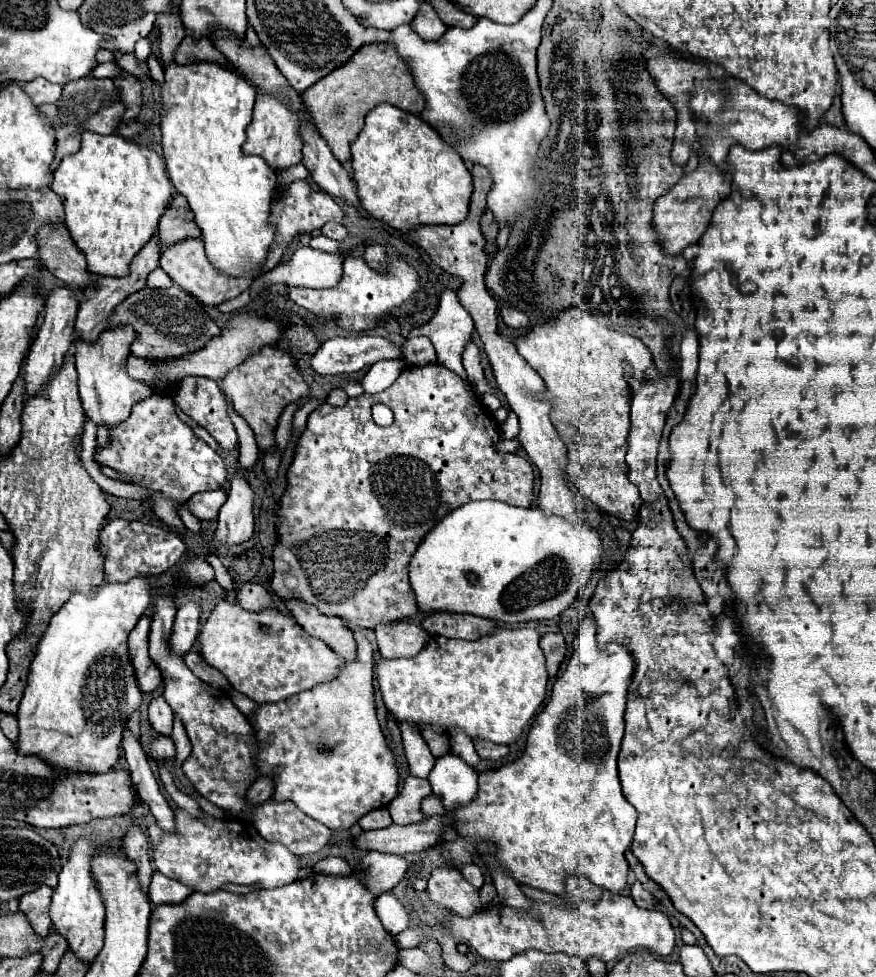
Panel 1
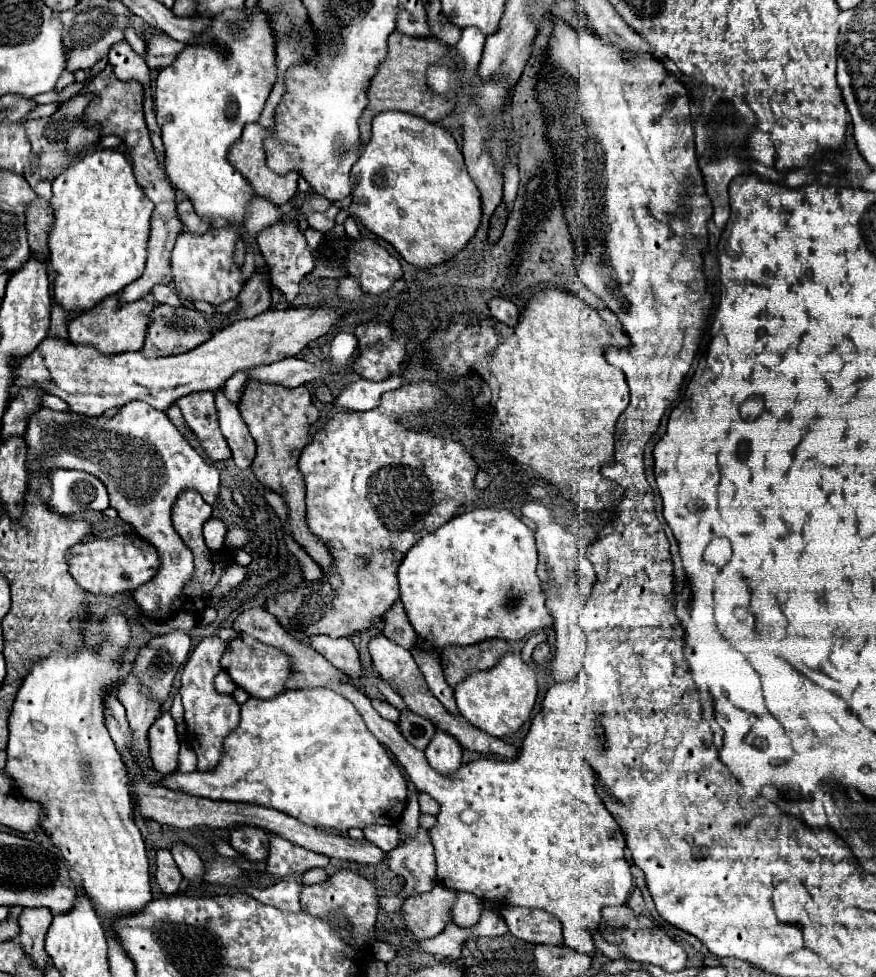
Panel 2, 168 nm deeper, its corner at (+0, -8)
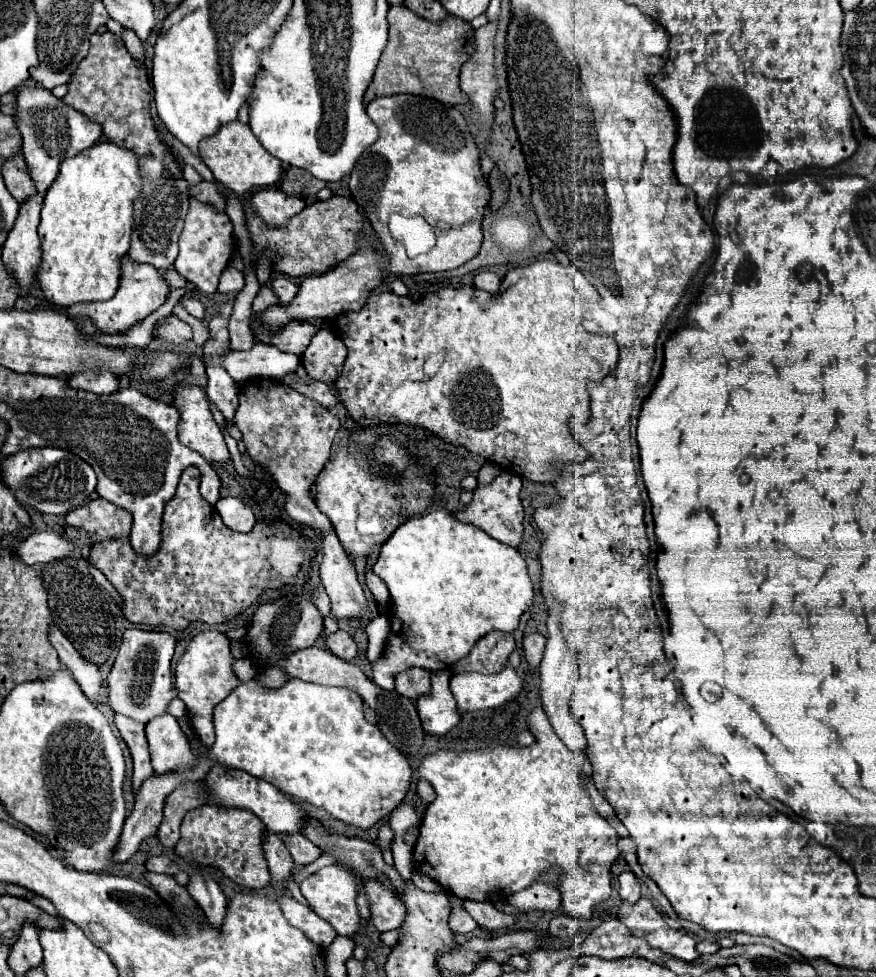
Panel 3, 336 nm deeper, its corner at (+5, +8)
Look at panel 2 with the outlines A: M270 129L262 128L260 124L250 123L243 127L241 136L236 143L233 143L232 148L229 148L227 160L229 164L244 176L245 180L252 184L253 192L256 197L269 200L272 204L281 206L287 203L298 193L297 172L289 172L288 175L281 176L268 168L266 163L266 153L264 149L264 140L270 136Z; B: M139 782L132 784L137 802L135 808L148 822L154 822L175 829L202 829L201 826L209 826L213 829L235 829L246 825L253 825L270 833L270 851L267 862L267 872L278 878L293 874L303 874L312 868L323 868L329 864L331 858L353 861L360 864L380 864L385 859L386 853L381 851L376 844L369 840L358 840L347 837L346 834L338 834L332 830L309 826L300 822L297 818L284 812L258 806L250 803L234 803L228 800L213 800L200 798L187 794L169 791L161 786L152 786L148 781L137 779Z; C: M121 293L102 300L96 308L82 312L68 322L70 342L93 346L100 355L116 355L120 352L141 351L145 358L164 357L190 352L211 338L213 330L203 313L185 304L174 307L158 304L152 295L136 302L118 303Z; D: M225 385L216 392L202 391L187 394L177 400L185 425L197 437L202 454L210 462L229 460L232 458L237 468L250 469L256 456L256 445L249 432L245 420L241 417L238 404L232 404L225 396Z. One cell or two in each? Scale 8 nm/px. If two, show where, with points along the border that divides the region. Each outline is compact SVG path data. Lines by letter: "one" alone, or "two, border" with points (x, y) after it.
A: one
B: two, border (270, 833), (274, 832), (296, 845), (322, 853), (329, 858)
C: two, border (156, 303), (152, 309), (144, 343), (140, 350)
D: two, border (214, 393), (214, 406), (218, 425), (232, 457)

